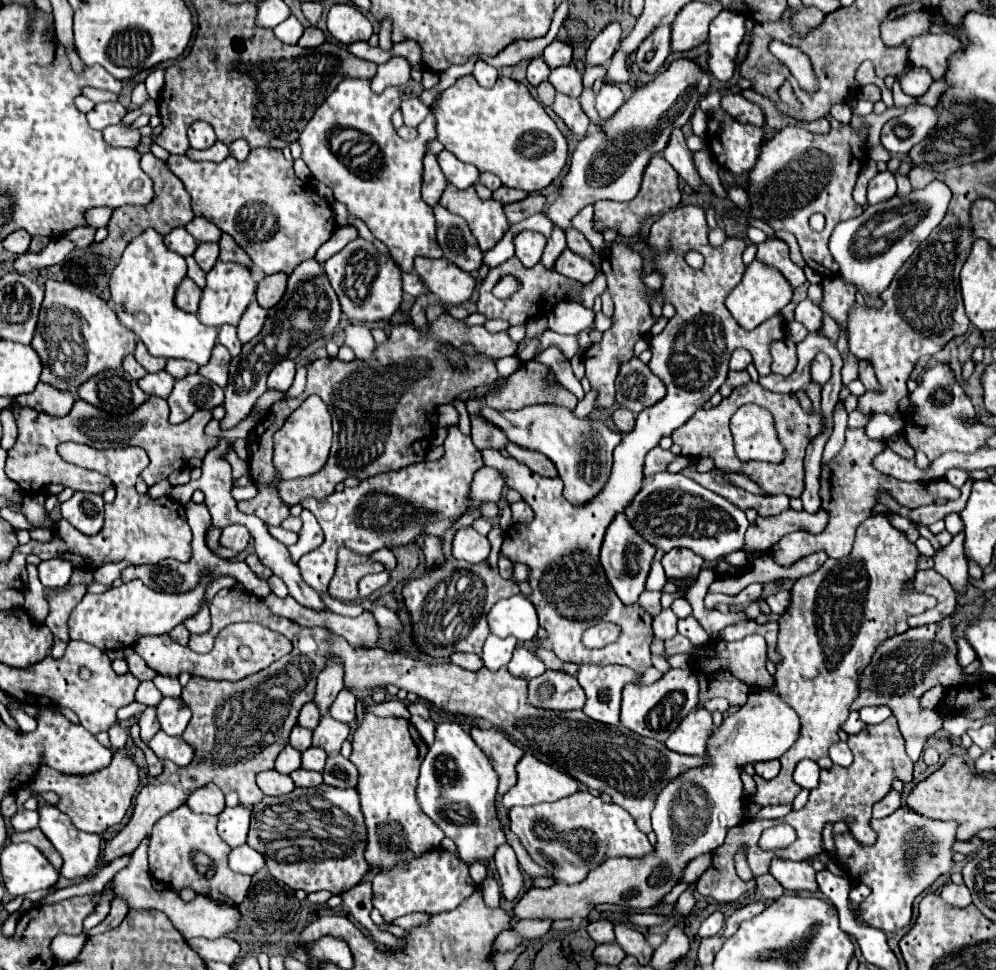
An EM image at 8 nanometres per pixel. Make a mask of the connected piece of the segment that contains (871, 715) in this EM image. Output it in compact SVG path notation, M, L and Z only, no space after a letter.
M872 706L872 708L860 710L860 718L862 718L864 724L878 724L878 722L884 722L890 716L892 716L892 712L886 706Z

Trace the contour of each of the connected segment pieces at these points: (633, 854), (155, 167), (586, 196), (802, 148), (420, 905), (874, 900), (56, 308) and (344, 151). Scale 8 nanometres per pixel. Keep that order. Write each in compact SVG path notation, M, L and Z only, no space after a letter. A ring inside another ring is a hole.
M578 790L576 794L550 804L512 808L508 814L510 828L520 838L530 858L564 884L584 880L590 870L608 858L640 858L652 852L652 844L644 834L640 834L632 816L624 808L606 804L588 790Z
M144 154L142 156L142 170L152 178L154 182L154 200L148 206L122 206L118 210L114 210L114 216L108 224L108 238L104 242L94 242L92 250L108 256L112 260L118 260L124 252L124 248L130 244L130 240L134 240L138 234L142 234L146 228L154 228L158 234L168 234L170 230L178 228L178 226L186 226L192 218L194 212L190 208L190 198L188 192L184 190L182 182L168 170L168 166L164 162L160 162L158 158L154 158L154 154Z
M676 60L666 72L656 74L642 86L636 86L632 96L608 120L604 120L596 128L596 132L588 132L580 140L572 154L570 170L562 180L554 202L544 210L546 218L566 232L570 250L592 260L592 246L580 232L576 232L570 220L584 206L598 200L632 200L640 190L642 174L648 162L652 160L652 156L662 154L666 144L670 142L670 128L682 128L690 120L694 108L708 92L708 86L708 72L704 72L690 60Z
M842 124L838 130L832 130L828 134L814 134L814 132L804 130L802 126L786 126L772 140L768 140L762 146L762 154L760 154L752 174L748 176L748 196L752 202L752 216L764 218L764 222L768 226L772 226L774 230L792 232L798 240L798 246L802 250L806 264L822 276L830 276L830 274L834 276L840 270L840 266L836 264L836 260L830 256L830 250L828 250L828 238L830 238L832 230L842 220L860 216L860 206L854 202L852 190L856 184L858 172L862 170L862 166L868 158L866 156L866 138L868 138L866 128L852 128L850 124ZM816 212L824 214L824 218L826 218L826 228L822 232L814 232L808 224L808 218Z
M428 850L406 864L382 870L372 880L372 904L382 914L386 922L392 922L398 916L410 912L438 914L454 910L464 898L468 898L478 886L468 874L468 866L452 852L446 850Z
M898 808L888 818L872 820L872 828L878 834L876 846L860 846L858 842L854 842L854 838L848 832L842 836L834 836L836 840L834 858L842 862L842 866L846 866L846 872L850 878L854 878L856 882L864 882L872 888L872 894L860 904L860 918L882 932L892 932L910 924L914 898L922 894L938 876L942 876L944 872L950 872L952 868L950 848L954 844L956 822L932 822L930 818L920 818L920 814L912 814L912 810L908 808Z
M48 280L32 348L44 362L40 380L58 390L76 392L76 386L92 374L118 368L124 356L134 354L136 334L120 324L116 312L100 296L70 282Z
M348 78L340 82L338 96L330 94L328 100L316 110L316 114L300 134L298 142L302 146L302 160L310 168L312 176L318 182L326 184L334 192L334 198L342 202L350 214L364 220L364 224L370 228L374 238L386 244L390 256L394 258L394 262L402 272L412 272L416 256L442 258L442 250L436 240L436 222L432 208L420 196L422 160L424 154L428 152L426 144L436 140L436 120L430 109L425 120L417 127L420 128L418 138L403 140L390 122L394 110L398 110L400 106L400 96L402 90L396 86L386 88L382 94L374 94L370 90L368 80L352 82L352 78Z

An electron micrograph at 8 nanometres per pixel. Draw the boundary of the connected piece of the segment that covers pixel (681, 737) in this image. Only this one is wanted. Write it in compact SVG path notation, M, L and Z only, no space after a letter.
M696 708L684 718L674 734L670 734L670 738L666 740L666 748L678 754L704 756L704 742L708 740L712 728L712 714L704 708Z

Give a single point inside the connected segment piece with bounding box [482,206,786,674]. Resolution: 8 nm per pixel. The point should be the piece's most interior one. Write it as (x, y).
(561, 547)

